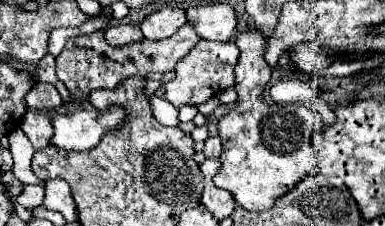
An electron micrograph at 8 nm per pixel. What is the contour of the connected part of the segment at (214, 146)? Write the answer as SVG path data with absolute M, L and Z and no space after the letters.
M208 137L206 143L204 143L204 151L202 151L206 157L220 157L222 153L222 141L218 137Z

